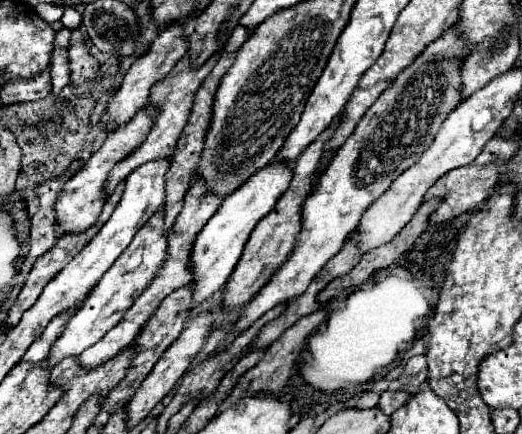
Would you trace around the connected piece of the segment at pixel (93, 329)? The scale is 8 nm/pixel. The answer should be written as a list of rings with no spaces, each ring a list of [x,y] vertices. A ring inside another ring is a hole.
[[[158,210],[134,236],[132,244],[124,250],[124,254],[114,262],[114,266],[102,276],[96,288],[88,294],[88,298],[82,302],[82,306],[76,310],[76,314],[68,320],[64,332],[60,338],[52,344],[50,354],[48,354],[48,366],[56,366],[62,358],[68,356],[78,356],[92,344],[96,344],[110,328],[114,328],[120,318],[126,314],[126,310],[132,306],[132,302],[140,296],[140,290],[152,282],[156,276],[156,270],[164,264],[164,250],[168,250],[168,236],[162,234],[164,218],[162,210]]]

